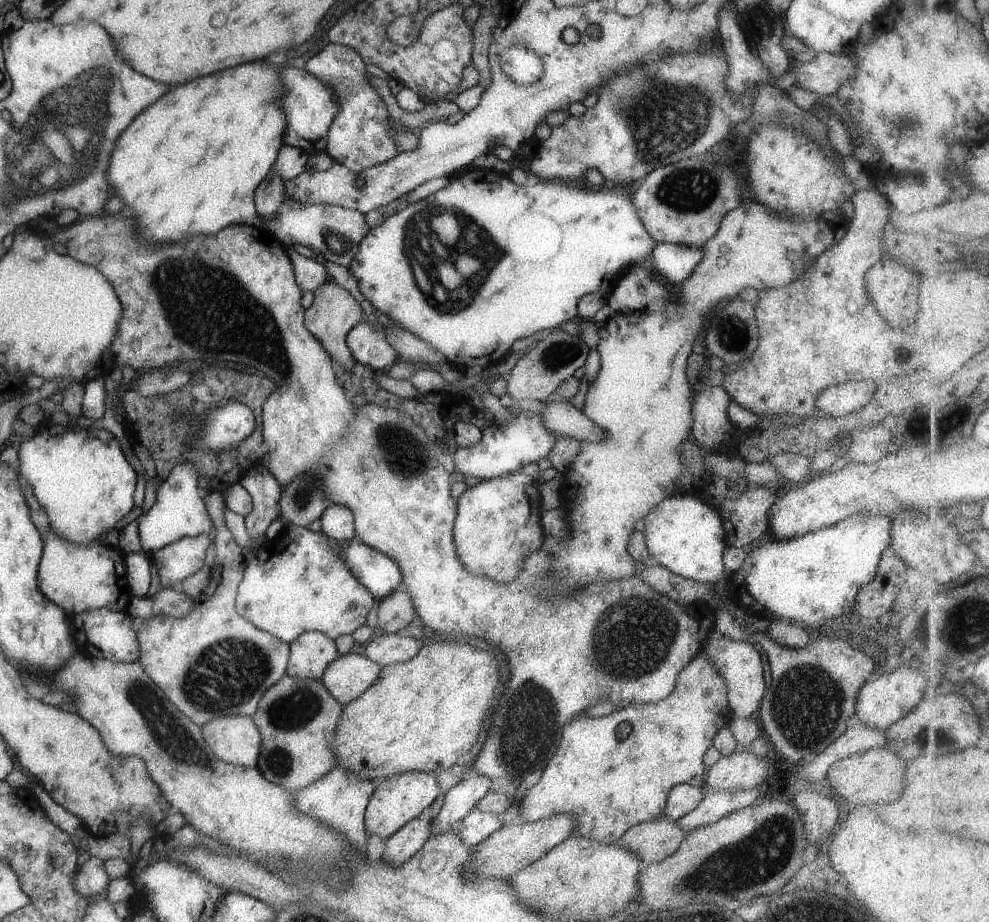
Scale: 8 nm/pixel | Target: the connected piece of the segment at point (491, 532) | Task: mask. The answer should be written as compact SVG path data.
M519 470L467 487L456 501L452 526L456 559L471 574L495 583L509 583L524 557L541 542L540 501L533 478Z

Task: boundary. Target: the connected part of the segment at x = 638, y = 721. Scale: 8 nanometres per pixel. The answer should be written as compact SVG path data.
M701 648L677 674L674 689L659 702L632 702L609 715L593 718L582 713L566 722L555 754L547 761L537 783L522 796L517 821L533 822L554 814L569 813L576 821L571 837L575 835L605 845L615 844L630 826L663 816L663 804L673 786L685 783L704 788L707 766L703 765L701 756L712 745L713 735L730 717L724 680Z

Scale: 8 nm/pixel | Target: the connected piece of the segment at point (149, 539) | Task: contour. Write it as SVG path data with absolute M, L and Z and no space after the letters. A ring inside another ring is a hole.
M175 466L169 476L156 488L155 501L147 512L141 513L138 520L137 532L143 553L149 556L161 547L175 542L180 537L195 536L201 533L209 535L212 522L210 521L206 506L201 496L197 496L197 472L193 466Z

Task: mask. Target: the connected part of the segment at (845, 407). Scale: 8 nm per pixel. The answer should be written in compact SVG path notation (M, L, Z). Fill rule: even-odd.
M867 380L837 384L833 388L825 388L823 394L817 396L816 408L821 415L845 416L867 405L876 390L877 384Z

